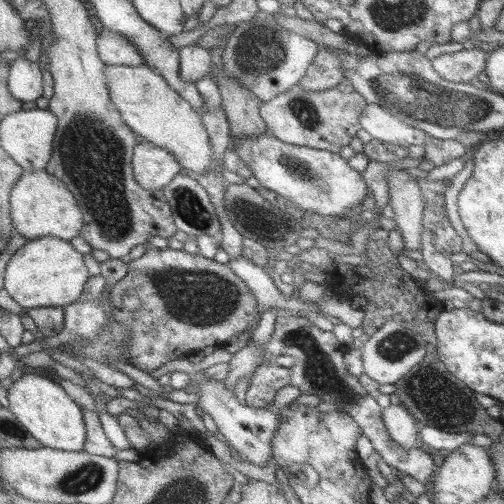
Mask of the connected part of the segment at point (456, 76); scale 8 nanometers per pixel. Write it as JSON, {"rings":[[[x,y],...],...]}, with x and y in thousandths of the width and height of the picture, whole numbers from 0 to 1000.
{"rings":[[[944,91],[937,97],[877,107],[853,125],[881,161],[931,167],[937,155],[948,153],[962,139],[968,109],[970,105]]]}

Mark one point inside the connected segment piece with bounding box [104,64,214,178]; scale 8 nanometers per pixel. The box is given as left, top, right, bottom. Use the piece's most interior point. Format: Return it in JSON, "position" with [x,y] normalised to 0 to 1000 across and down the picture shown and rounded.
{"position":[294,210]}

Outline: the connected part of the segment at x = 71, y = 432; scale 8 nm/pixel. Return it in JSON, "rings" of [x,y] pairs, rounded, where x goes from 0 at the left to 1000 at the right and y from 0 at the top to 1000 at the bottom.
{"rings":[[[52,734],[40,752],[14,774],[16,810],[36,841],[65,865],[83,887],[131,897],[159,897],[171,873],[165,813],[155,806],[111,754]]]}

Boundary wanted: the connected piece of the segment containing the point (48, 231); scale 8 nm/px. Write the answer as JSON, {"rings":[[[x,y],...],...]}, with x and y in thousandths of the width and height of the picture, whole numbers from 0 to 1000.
{"rings":[[[44,341],[20,383],[20,435],[28,458],[54,476],[107,470],[139,478],[157,468],[167,446],[167,429],[145,381],[111,349],[79,341]]]}

